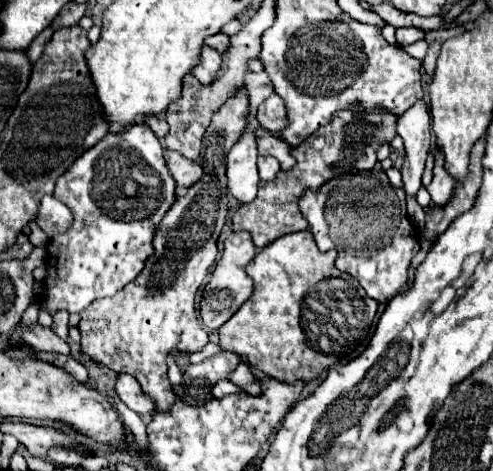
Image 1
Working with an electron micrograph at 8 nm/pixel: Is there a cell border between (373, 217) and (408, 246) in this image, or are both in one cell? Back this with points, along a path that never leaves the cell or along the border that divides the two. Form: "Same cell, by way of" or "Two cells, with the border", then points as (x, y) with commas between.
Same cell, by way of (397, 236)

